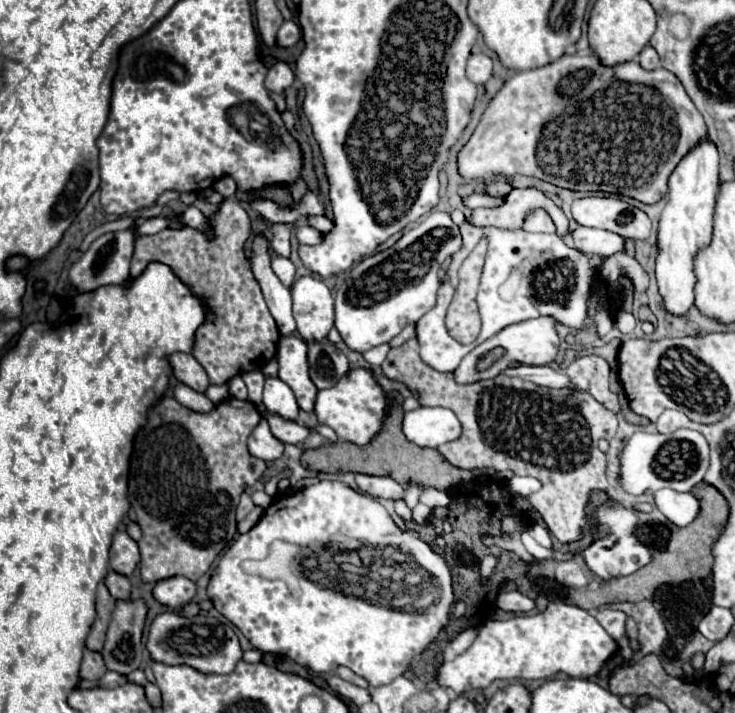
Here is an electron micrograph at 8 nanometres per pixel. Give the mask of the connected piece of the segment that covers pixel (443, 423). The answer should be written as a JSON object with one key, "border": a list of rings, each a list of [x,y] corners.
{"border":[[[419,407],[403,413],[403,435],[419,447],[439,447],[461,435],[461,423],[445,407]]]}

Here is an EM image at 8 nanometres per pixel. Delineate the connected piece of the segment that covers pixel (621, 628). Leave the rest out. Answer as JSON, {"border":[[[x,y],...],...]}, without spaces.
{"border":[[[599,609],[595,619],[601,623],[601,627],[615,639],[619,641],[625,637],[625,619],[627,615],[623,611],[613,611],[613,609]]]}

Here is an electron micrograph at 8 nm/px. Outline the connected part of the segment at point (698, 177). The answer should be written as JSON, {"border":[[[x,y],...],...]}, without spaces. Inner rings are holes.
{"border":[[[703,139],[677,163],[673,173],[669,175],[669,193],[667,203],[659,219],[657,233],[657,283],[659,293],[665,301],[665,309],[673,315],[685,315],[689,307],[693,307],[693,259],[695,253],[711,241],[713,231],[713,209],[719,191],[719,153],[711,139]]]}

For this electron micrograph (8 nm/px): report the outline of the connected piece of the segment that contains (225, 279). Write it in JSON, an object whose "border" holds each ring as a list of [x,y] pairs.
{"border":[[[235,199],[223,201],[223,227],[215,227],[215,235],[217,237],[213,241],[209,241],[203,233],[199,233],[191,227],[185,227],[181,231],[163,229],[157,235],[139,237],[135,241],[135,253],[133,253],[133,261],[131,261],[131,279],[141,275],[141,271],[145,271],[145,267],[149,263],[159,261],[159,263],[169,265],[171,271],[181,279],[181,283],[185,283],[193,295],[197,295],[199,299],[205,301],[205,305],[207,305],[205,323],[195,331],[195,345],[191,349],[191,355],[203,365],[203,369],[207,369],[207,375],[211,379],[223,379],[221,383],[225,383],[229,377],[239,375],[241,369],[265,367],[265,361],[273,359],[273,355],[277,351],[279,329],[275,325],[275,319],[267,311],[265,299],[261,295],[261,287],[255,281],[251,267],[249,267],[249,259],[243,251],[243,245],[251,235],[251,221],[249,221],[249,215],[245,213],[245,209]]]}

